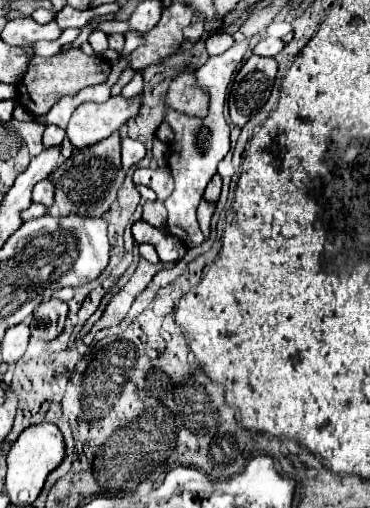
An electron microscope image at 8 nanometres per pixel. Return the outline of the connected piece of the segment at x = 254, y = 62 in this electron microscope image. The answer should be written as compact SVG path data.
M251 55L239 69L229 93L229 117L243 127L269 99L277 75L277 61Z

